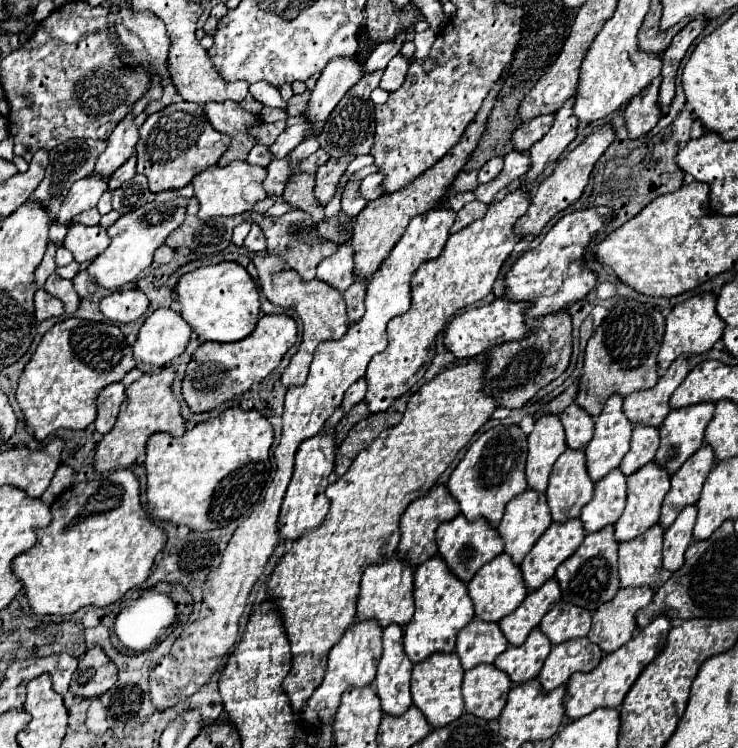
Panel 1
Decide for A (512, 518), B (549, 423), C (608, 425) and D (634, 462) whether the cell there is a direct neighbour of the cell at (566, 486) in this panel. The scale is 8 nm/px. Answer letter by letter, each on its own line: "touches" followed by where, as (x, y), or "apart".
A: touches (548, 506)
B: touches (551, 469)
C: touches (586, 467)
D: apart

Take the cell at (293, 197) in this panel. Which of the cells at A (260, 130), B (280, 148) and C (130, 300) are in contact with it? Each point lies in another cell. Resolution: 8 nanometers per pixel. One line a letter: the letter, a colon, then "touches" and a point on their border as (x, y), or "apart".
A: apart
B: apart
C: apart

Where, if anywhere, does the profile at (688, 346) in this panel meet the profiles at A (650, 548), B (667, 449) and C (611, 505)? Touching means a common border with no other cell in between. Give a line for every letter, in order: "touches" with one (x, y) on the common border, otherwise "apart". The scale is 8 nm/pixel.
A: apart
B: apart
C: apart

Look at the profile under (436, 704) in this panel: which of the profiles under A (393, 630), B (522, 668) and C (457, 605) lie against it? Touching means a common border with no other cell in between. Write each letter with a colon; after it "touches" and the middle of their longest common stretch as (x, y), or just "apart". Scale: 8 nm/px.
A: touches (410, 684)
B: apart
C: touches (434, 653)

